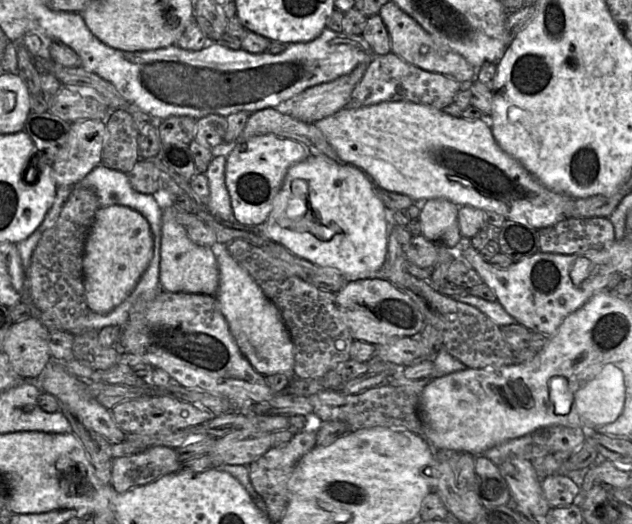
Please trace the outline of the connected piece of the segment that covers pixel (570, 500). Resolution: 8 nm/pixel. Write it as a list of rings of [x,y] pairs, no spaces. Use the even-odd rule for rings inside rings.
[[[552,474],[541,478],[541,487],[551,508],[567,507],[577,503],[580,485],[565,474]]]

